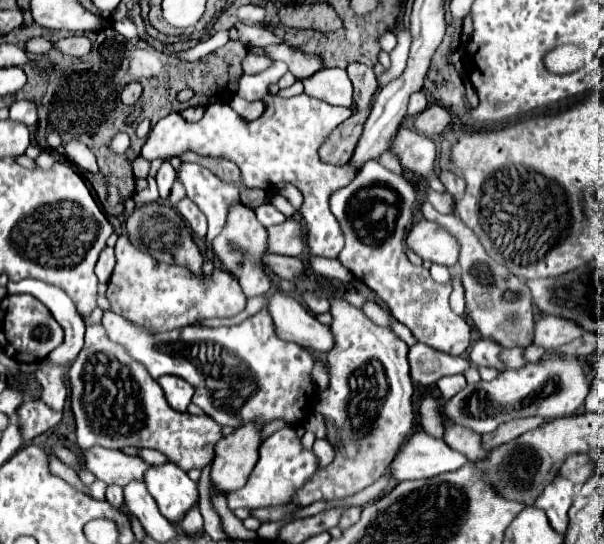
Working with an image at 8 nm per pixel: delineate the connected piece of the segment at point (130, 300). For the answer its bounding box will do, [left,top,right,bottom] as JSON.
[106,235,246,331]

